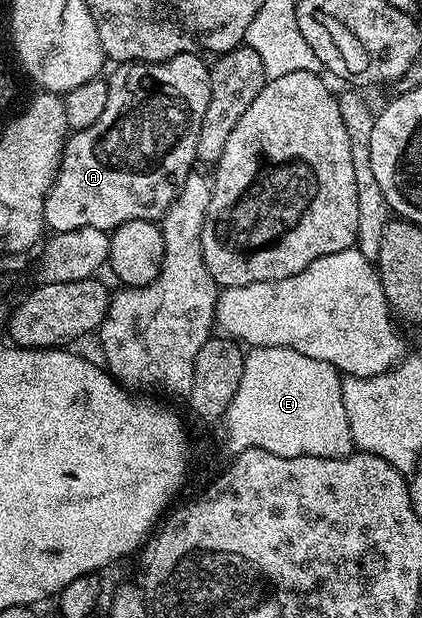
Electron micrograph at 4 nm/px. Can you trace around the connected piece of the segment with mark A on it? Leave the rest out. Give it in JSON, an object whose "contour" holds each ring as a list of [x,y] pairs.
{"contour":[[[185,52],[157,62],[122,62],[108,76],[108,106],[92,126],[77,129],[62,151],[58,177],[44,202],[46,227],[51,233],[96,226],[110,232],[133,220],[161,221],[198,158],[200,126],[210,101],[210,64],[201,55]]]}

